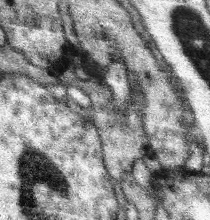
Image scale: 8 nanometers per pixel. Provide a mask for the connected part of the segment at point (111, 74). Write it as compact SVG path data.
M114 57L114 62L103 72L101 80L111 89L114 96L112 111L117 108L117 114L125 112L125 106L130 102L130 76L122 57Z

